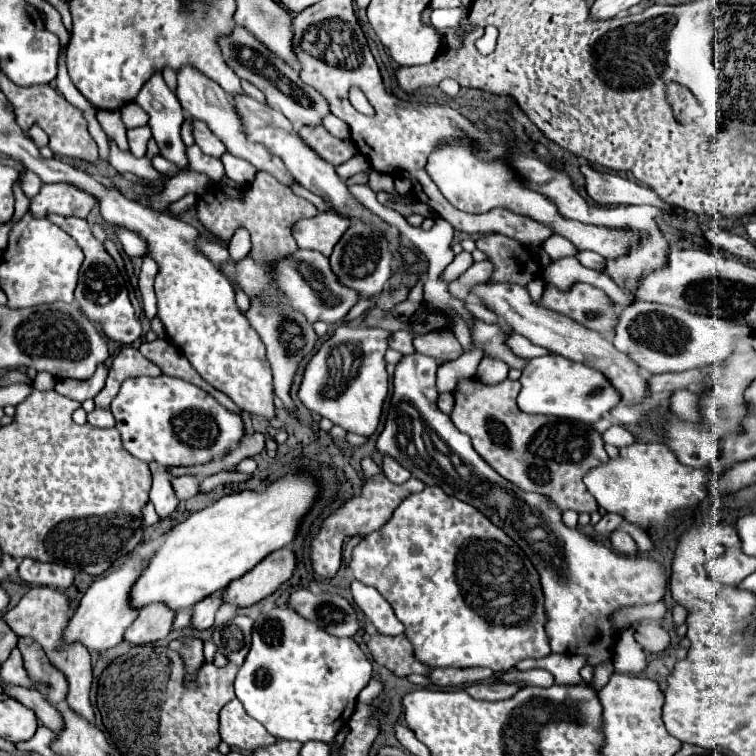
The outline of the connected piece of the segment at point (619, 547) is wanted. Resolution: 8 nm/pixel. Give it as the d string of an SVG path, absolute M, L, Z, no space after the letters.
M616 529L614 533L610 533L608 539L610 539L612 547L614 547L618 553L636 553L636 543L634 543L634 539L632 539L626 531Z

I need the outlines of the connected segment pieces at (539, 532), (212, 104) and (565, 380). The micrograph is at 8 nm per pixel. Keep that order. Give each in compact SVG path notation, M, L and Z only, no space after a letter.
M420 353L402 357L396 365L392 405L376 449L382 455L394 457L424 485L436 485L480 509L530 557L544 591L546 633L552 653L584 655L592 667L610 661L616 647L616 635L610 623L612 613L622 607L662 601L668 591L664 565L648 555L616 555L602 541L566 527L562 523L562 511L546 495L522 491L498 475L474 451L470 437L460 433L450 421L450 415L438 409L436 369L438 363L432 357Z
M184 65L182 69L176 71L176 79L178 79L178 87L176 87L176 95L178 95L178 101L182 103L182 109L186 113L190 113L192 117L204 121L212 131L214 135L218 135L224 145L228 147L228 151L240 159L246 159L250 161L258 171L268 171L270 175L274 175L282 185L290 187L292 183L296 183L296 179L286 171L286 167L282 165L280 157L272 155L266 147L262 145L256 145L256 143L250 143L244 135L244 125L238 117L238 113L234 111L234 105L232 101L226 97L226 91L216 83L212 81L210 77L206 77L204 73L200 73L198 69L194 69L192 65Z
M554 353L530 359L524 365L522 377L520 377L522 391L518 395L518 407L524 413L546 413L556 417L570 417L592 425L622 401L622 397L618 397L618 389L614 389L614 385L610 385L608 379L604 381L604 377L606 375L598 373L598 369L590 365L574 363Z

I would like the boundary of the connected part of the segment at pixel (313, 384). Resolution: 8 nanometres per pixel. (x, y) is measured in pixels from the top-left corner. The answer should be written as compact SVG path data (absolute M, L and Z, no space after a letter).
M340 323L304 367L302 383L298 389L298 399L302 405L350 433L370 437L380 423L388 395L384 353L388 349L390 337L380 337L380 333L384 333L384 329L350 327Z

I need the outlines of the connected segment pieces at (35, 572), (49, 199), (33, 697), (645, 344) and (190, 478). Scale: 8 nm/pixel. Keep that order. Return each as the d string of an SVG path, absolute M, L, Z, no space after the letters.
M22 559L18 567L18 575L26 583L40 583L50 587L68 589L74 581L74 569L58 565L58 563L40 563L34 559Z
M52 183L52 185L44 185L40 193L32 199L30 211L36 217L46 217L48 213L58 213L66 217L68 215L86 217L94 205L96 199L82 189L76 189L76 185Z
M2 683L2 689L4 689L6 695L10 695L10 697L18 699L20 703L28 705L36 713L36 717L42 721L42 725L46 725L48 729L52 729L56 733L62 729L60 711L54 705L50 705L46 701L46 697L42 697L42 693L38 693L36 689L18 687L18 685L6 685L6 683Z
M636 299L620 313L614 347L626 353L644 371L680 373L724 361L728 355L734 353L736 341L746 335L752 335L752 327L738 325L738 321L726 321L722 317L702 317L678 307Z
M182 475L182 477L174 477L172 479L174 483L174 491L176 491L176 497L180 501L186 501L194 495L200 493L200 479L196 475Z

